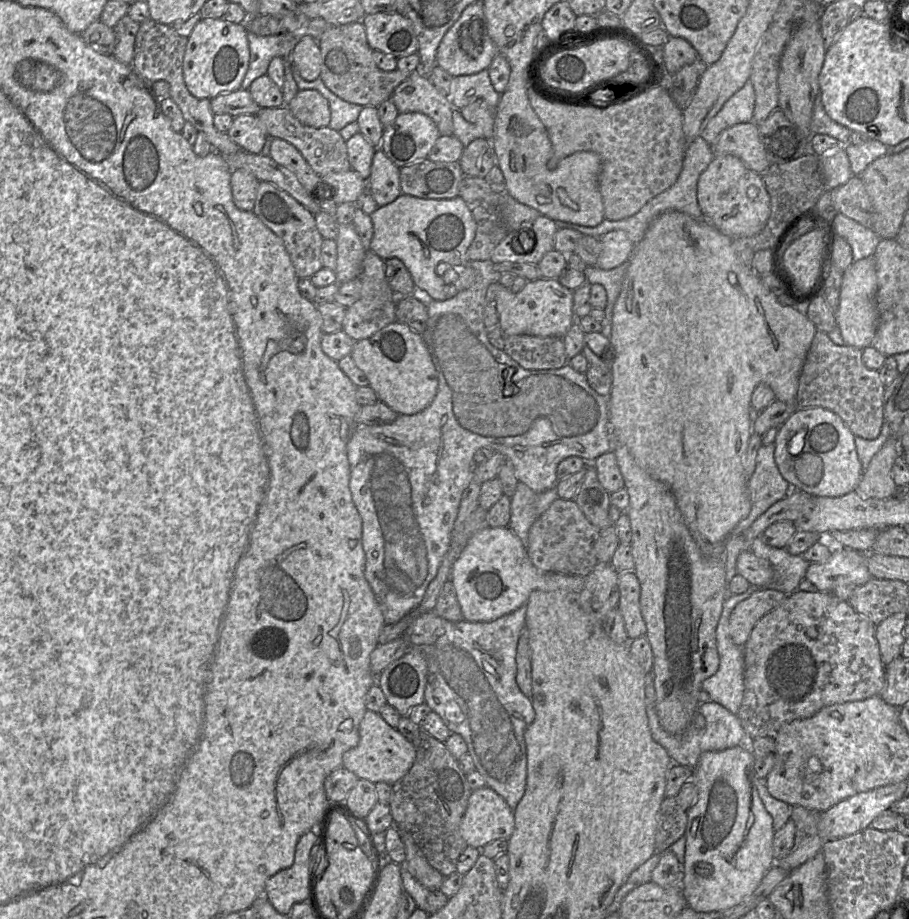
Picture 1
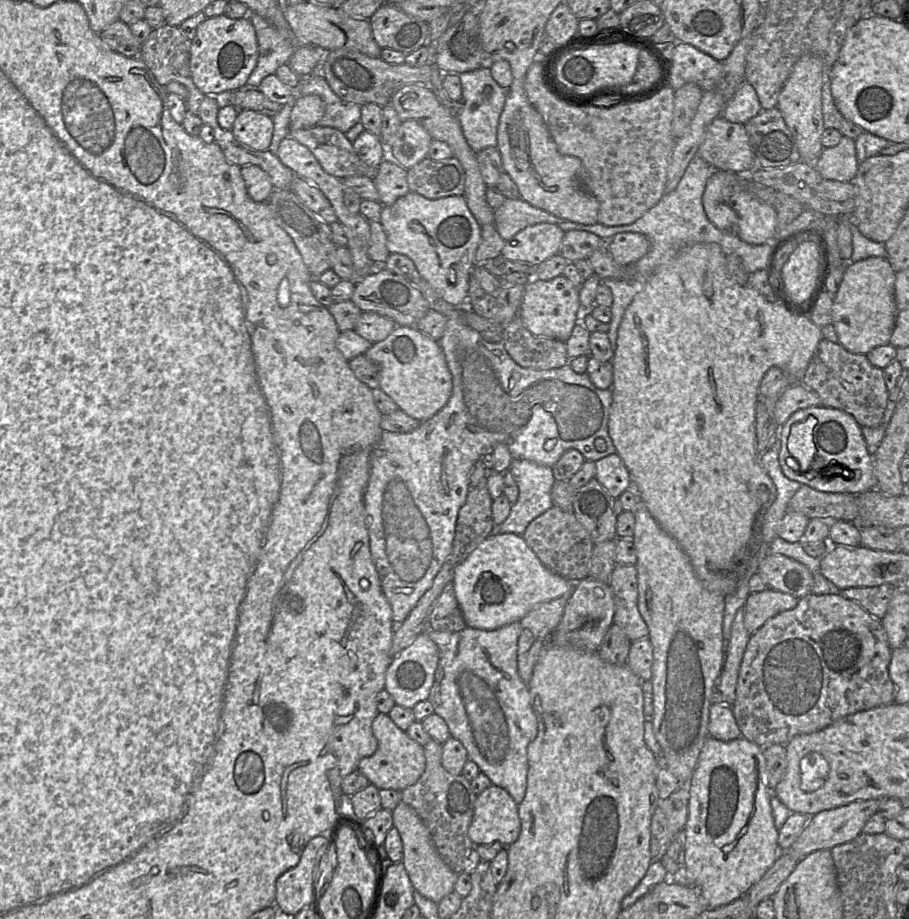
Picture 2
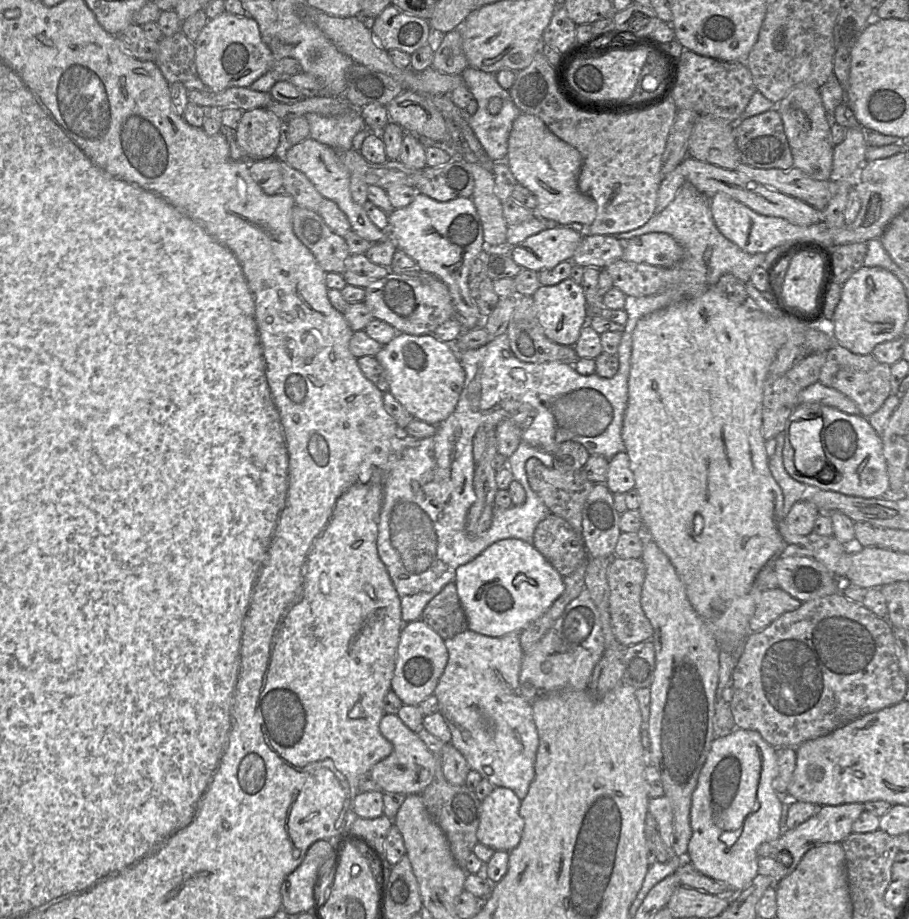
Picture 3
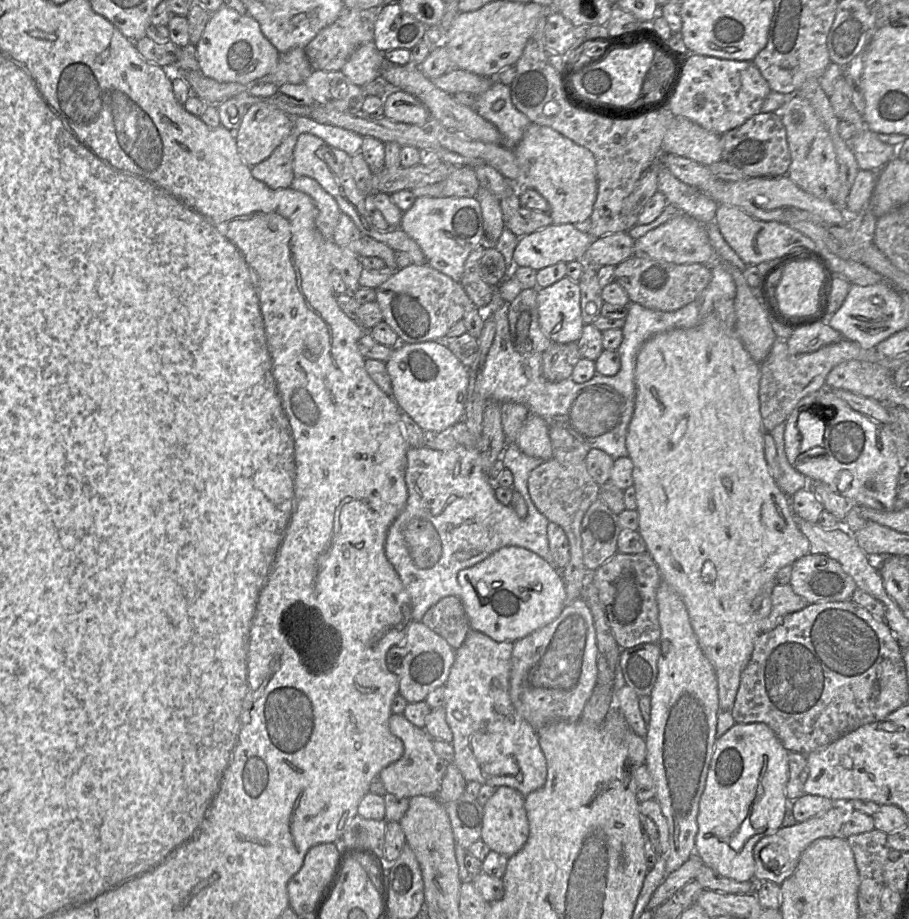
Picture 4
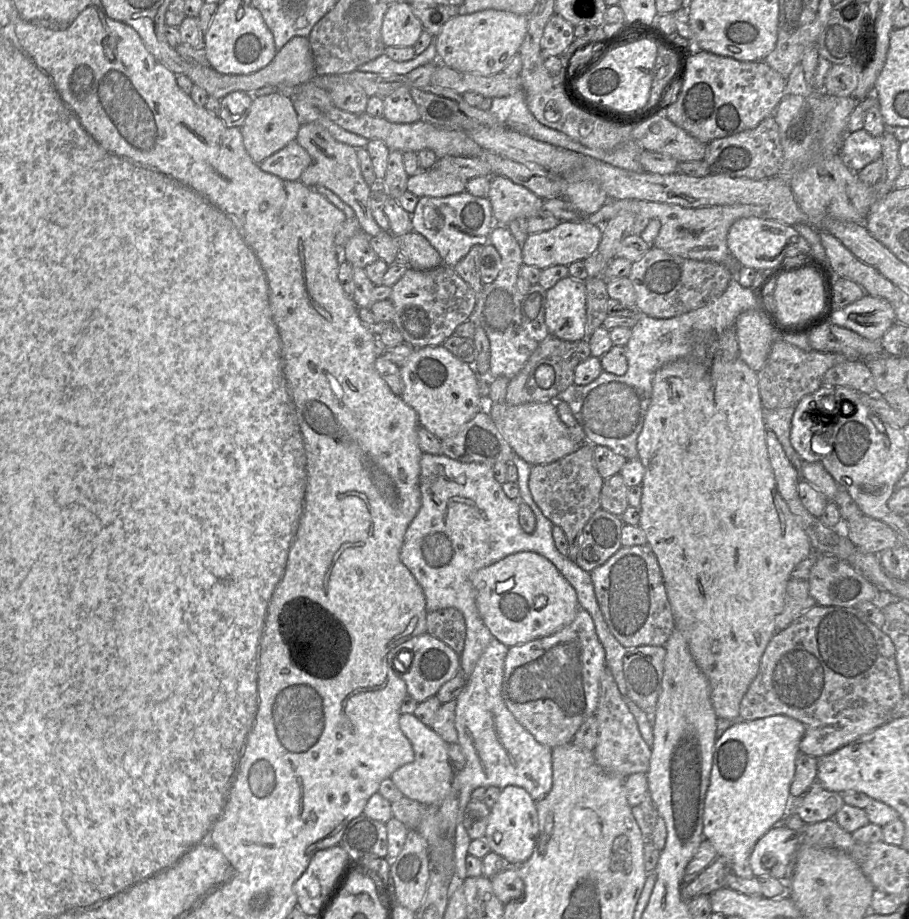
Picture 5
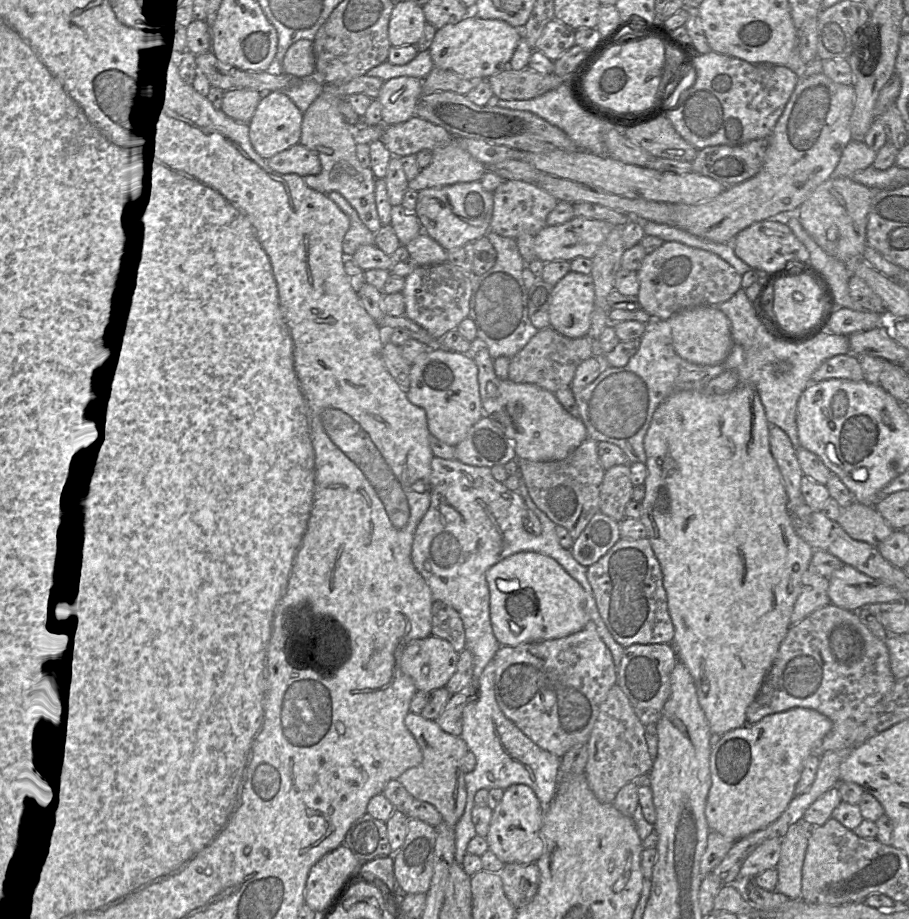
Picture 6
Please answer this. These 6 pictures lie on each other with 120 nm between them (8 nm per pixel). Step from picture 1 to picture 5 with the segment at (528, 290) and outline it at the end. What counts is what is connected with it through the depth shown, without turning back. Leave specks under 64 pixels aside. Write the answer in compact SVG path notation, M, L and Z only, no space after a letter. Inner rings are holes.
M567 276L547 290L545 323L550 335L574 342L586 339L585 281Z

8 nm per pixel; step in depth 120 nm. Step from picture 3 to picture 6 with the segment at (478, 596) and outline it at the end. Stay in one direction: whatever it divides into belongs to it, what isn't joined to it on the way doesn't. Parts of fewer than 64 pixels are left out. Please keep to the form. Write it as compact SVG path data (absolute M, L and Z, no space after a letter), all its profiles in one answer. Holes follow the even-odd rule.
M537 552L510 555L487 570L486 580L492 630L501 646L564 638L582 630L591 620L582 586L547 555Z

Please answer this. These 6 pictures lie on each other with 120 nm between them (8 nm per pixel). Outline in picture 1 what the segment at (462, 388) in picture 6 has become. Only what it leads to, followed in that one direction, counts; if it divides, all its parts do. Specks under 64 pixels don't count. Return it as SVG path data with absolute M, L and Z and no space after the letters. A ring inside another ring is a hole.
M394 321L371 337L356 341L350 354L369 380L379 400L398 415L414 415L427 408L438 390L438 375L422 336Z

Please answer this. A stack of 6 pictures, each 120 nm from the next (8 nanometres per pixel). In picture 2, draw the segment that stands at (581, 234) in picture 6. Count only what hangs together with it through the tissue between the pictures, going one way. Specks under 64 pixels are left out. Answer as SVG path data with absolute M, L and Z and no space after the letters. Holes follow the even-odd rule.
M555 224L528 226L514 235L514 241L509 245L506 254L508 257L528 261L535 268L546 259L559 254L564 234Z

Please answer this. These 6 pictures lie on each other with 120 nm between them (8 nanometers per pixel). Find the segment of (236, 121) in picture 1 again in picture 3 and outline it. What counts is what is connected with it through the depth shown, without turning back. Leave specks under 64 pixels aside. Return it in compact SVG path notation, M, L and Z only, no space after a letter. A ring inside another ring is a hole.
M266 108L243 111L235 130L236 142L250 161L273 157L284 124Z

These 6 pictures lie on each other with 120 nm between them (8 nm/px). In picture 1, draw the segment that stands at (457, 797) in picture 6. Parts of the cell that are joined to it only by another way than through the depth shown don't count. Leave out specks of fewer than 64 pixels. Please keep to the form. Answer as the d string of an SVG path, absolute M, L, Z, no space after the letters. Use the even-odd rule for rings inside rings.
M366 710L359 725L359 737L357 746L342 756L342 767L359 779L367 779L374 784L386 782L393 785L408 773L415 761L416 751L412 741L391 727L377 712Z

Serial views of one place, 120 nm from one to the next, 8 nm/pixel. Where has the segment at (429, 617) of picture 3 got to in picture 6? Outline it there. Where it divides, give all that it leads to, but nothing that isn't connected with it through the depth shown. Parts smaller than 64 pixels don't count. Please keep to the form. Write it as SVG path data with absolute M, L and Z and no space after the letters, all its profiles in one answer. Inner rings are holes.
M443 601L432 604L431 635L447 640L459 654L465 649L465 630L458 612Z

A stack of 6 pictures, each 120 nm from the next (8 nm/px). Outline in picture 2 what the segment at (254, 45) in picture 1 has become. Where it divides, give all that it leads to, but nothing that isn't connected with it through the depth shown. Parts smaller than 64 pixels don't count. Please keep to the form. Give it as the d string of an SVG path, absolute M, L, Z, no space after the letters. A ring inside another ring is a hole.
M249 13L248 16L255 29L259 55L246 86L257 88L266 76L275 74L279 66L287 64L296 48L302 43L297 40L294 33L291 37L283 37L261 16L255 13Z

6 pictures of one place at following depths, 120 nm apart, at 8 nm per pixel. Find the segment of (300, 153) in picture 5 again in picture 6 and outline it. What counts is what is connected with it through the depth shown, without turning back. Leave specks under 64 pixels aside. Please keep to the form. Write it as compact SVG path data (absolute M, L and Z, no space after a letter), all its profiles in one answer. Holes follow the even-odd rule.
M301 144L282 151L267 161L269 168L279 174L296 174L301 177L321 172L319 157Z

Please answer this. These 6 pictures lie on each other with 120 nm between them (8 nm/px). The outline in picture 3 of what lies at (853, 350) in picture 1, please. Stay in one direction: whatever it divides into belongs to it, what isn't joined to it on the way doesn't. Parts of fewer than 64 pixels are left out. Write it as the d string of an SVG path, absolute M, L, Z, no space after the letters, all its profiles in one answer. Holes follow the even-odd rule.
M834 343L826 353L818 382L828 388L837 390L851 399L860 415L869 418L880 409L892 394L890 385L891 365L878 362L871 354L858 355L841 345Z

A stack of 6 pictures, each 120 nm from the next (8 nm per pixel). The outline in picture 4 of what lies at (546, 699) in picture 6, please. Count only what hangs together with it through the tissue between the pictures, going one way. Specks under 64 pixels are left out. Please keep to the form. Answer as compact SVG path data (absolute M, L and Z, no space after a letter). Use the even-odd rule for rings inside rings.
M580 597L567 604L550 624L513 643L510 698L517 712L536 730L557 721L581 719L583 708L597 685L598 647L592 612Z

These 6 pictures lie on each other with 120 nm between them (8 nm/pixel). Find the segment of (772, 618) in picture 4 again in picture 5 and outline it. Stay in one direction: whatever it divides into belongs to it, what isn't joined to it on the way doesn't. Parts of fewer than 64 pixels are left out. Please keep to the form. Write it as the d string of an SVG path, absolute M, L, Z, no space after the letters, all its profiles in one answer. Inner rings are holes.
M789 580L783 611L775 618L776 630L783 630L802 613L815 605L816 601L809 592L807 580Z

